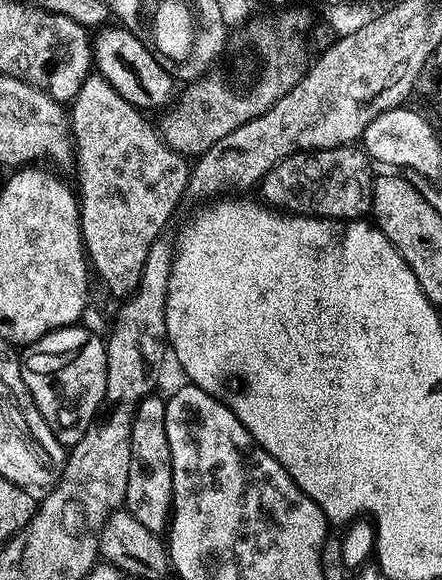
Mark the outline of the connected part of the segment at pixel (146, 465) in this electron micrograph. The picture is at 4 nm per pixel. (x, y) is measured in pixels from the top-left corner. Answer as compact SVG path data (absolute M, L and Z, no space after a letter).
M156 393L150 394L136 407L132 426L130 482L126 485L124 507L134 517L138 517L146 529L160 533L169 526L172 514L172 462L164 424L165 400L158 396Z

